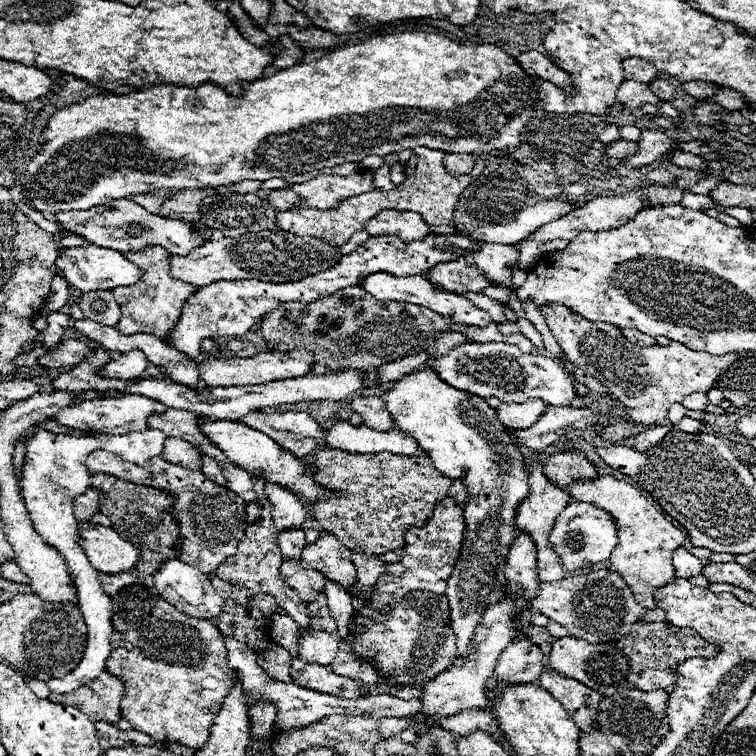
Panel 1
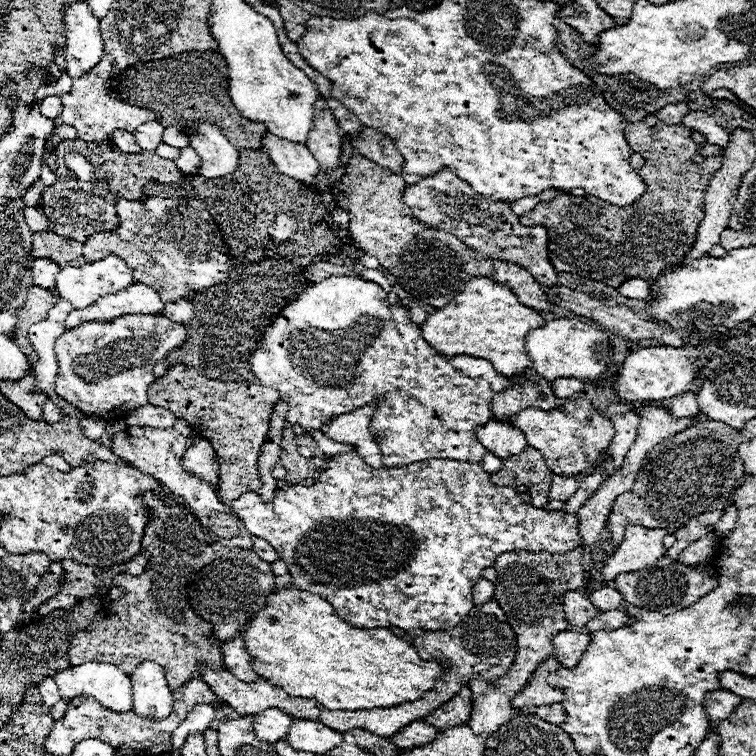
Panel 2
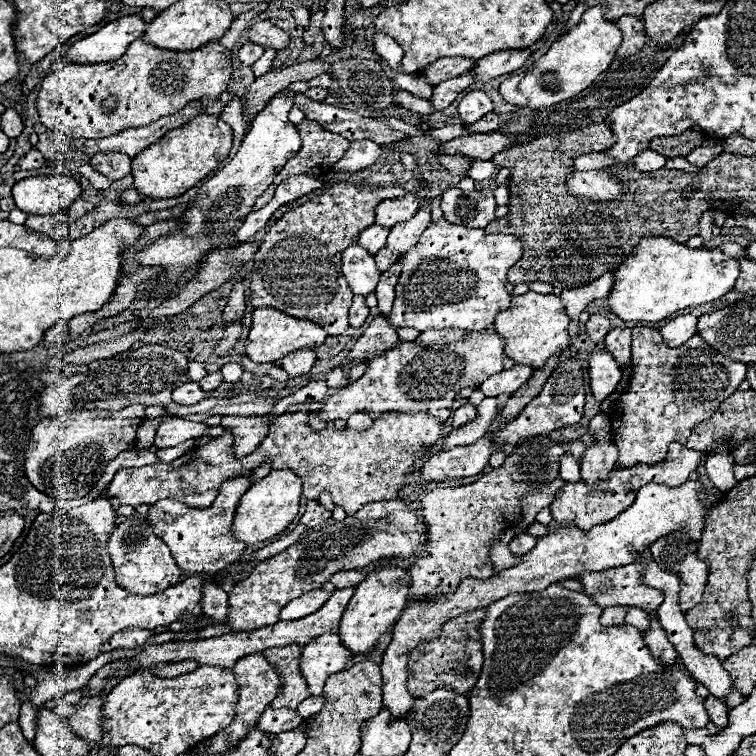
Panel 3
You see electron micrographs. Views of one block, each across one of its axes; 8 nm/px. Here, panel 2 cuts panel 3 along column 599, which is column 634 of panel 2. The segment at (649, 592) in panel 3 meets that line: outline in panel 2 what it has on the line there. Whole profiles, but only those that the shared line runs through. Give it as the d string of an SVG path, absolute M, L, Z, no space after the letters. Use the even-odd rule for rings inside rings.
M662 556L656 566L646 570L636 570L630 574L620 574L614 580L614 586L622 592L624 600L646 610L658 610L658 612L676 612L684 606L692 606L696 600L700 600L704 594L708 594L718 580L708 570L690 570L678 560L672 560L668 556Z

